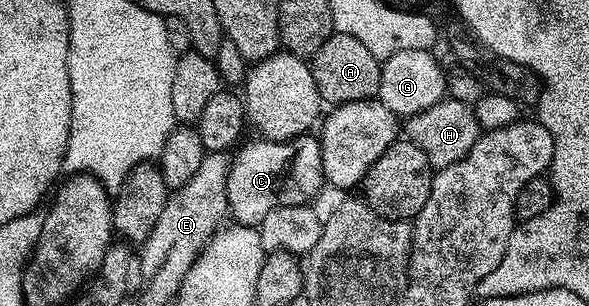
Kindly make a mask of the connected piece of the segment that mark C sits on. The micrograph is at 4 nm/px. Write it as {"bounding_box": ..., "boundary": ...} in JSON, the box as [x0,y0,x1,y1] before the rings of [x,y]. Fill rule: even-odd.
{"bounding_box":[227,134,325,228],"boundary":[[[304,134],[287,141],[256,139],[244,143],[234,153],[227,179],[230,219],[236,225],[251,228],[258,226],[269,210],[277,210],[277,206],[311,204],[325,185],[318,135]]]}

